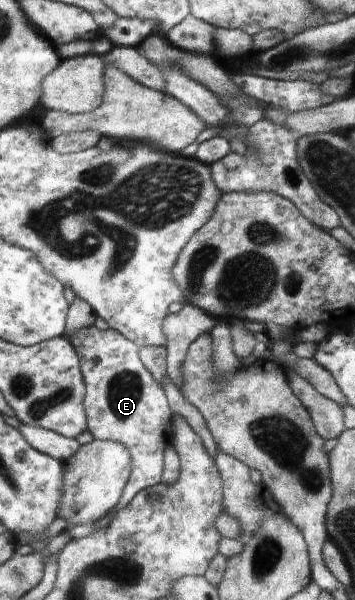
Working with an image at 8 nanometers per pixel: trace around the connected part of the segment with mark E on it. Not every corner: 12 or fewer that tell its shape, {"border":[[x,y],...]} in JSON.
{"border":[[95,324],[77,352],[87,431],[122,443],[132,470],[116,508],[62,545],[163,481],[174,434],[163,386],[139,345]]}

